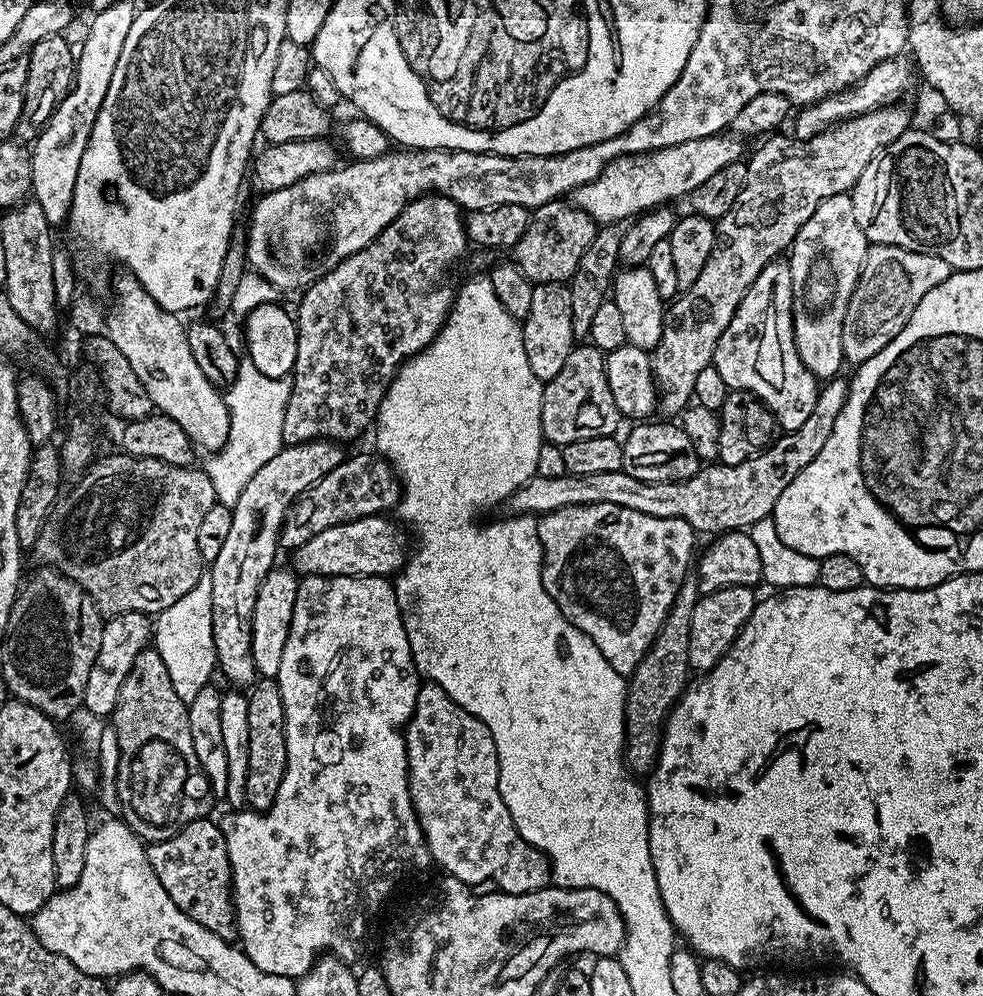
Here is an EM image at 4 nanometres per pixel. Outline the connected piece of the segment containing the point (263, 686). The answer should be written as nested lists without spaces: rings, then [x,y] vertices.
[[[257,679],[256,683],[251,685],[247,698],[250,706],[250,766],[246,774],[244,798],[251,811],[265,812],[278,794],[278,786],[282,786],[282,774],[286,770],[286,714],[282,710],[282,690],[278,690],[276,680]]]

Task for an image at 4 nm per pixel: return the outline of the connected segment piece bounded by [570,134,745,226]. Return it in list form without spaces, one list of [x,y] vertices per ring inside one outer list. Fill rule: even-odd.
[[[717,134],[678,142],[678,146],[647,152],[641,156],[619,156],[604,165],[602,174],[586,186],[578,186],[570,193],[571,203],[580,208],[597,225],[629,220],[645,213],[649,208],[671,205],[671,200],[691,197],[702,182],[707,182],[722,166],[741,163],[745,141],[735,134]]]

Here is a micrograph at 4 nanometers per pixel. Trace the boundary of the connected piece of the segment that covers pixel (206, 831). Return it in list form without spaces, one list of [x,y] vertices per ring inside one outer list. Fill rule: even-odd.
[[[205,818],[187,824],[181,832],[165,840],[158,840],[147,845],[150,866],[154,866],[154,874],[158,874],[158,882],[166,886],[166,894],[174,898],[174,902],[194,922],[206,926],[223,940],[231,941],[236,936],[236,913],[232,907],[232,867],[226,854],[226,838],[222,834],[219,823],[215,819]]]

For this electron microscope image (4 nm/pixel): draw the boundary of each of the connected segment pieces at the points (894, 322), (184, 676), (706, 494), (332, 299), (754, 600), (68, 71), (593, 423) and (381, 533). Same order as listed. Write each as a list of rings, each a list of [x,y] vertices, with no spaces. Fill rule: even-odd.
[[[893,244],[871,245],[860,271],[860,281],[846,310],[846,322],[842,328],[845,361],[859,366],[874,358],[874,354],[885,348],[902,330],[902,326],[910,322],[914,306],[918,306],[918,302],[922,302],[934,286],[946,282],[953,271],[949,264],[942,262],[942,258],[925,252],[906,250]]]
[[[201,575],[199,582],[191,588],[174,606],[158,613],[154,620],[154,646],[170,670],[170,682],[178,690],[178,698],[185,702],[198,698],[203,688],[209,687],[208,680],[217,671],[216,647],[212,633],[212,591],[210,578]]]
[[[833,378],[816,393],[814,410],[798,430],[781,435],[772,441],[764,451],[746,462],[738,462],[738,466],[709,463],[701,467],[690,478],[674,482],[646,482],[638,478],[630,478],[624,471],[610,474],[578,474],[562,478],[542,478],[534,475],[514,494],[504,500],[502,508],[513,517],[542,517],[548,512],[562,510],[566,506],[586,506],[587,504],[613,504],[626,506],[626,510],[638,510],[638,514],[650,514],[654,518],[682,518],[690,522],[690,526],[698,534],[712,532],[735,532],[751,529],[754,522],[767,520],[772,515],[778,498],[782,498],[782,490],[798,478],[798,474],[814,458],[818,458],[818,450],[826,446],[826,438],[834,430],[834,422],[838,422],[838,414],[842,414],[842,406],[846,406],[848,397],[847,379]]]
[[[439,194],[419,196],[411,200],[406,207],[371,240],[361,252],[350,254],[334,270],[330,270],[320,280],[315,280],[307,288],[303,289],[300,305],[294,308],[296,321],[296,333],[298,334],[298,350],[296,351],[296,365],[292,367],[290,379],[292,389],[290,398],[286,402],[286,414],[282,426],[282,438],[284,444],[304,444],[307,440],[335,440],[337,442],[349,442],[356,440],[364,431],[373,427],[376,411],[380,409],[382,398],[390,386],[390,382],[396,377],[396,371],[404,365],[404,361],[410,356],[417,356],[426,346],[434,342],[434,338],[442,330],[442,326],[448,320],[448,314],[452,310],[452,302],[456,298],[457,289],[452,288],[452,267],[464,256],[464,251],[470,248],[470,241],[464,229],[465,213],[459,204],[450,198]]]
[[[726,586],[713,592],[705,592],[694,606],[694,614],[690,614],[690,654],[688,667],[693,673],[709,672],[730,650],[738,634],[746,626],[750,614],[754,614],[758,603],[757,589],[746,586]]]
[[[67,35],[43,38],[38,41],[26,59],[26,90],[22,102],[22,115],[18,118],[15,139],[21,142],[35,142],[40,137],[42,130],[50,122],[54,110],[60,105],[60,99],[67,94],[72,86],[72,80],[76,77],[76,52],[68,45]]]
[[[580,342],[573,347],[570,358],[562,370],[550,381],[544,384],[542,394],[542,430],[545,441],[561,446],[570,442],[579,442],[581,438],[598,438],[613,435],[616,427],[622,423],[618,406],[614,406],[614,394],[610,394],[610,382],[606,380],[606,356],[590,342]]]
[[[377,514],[342,522],[338,526],[330,526],[314,534],[310,542],[302,542],[302,546],[298,546],[291,553],[291,567],[304,578],[310,576],[395,577],[403,569],[404,561],[410,555],[409,533],[395,519],[394,521],[388,519],[392,518]]]

